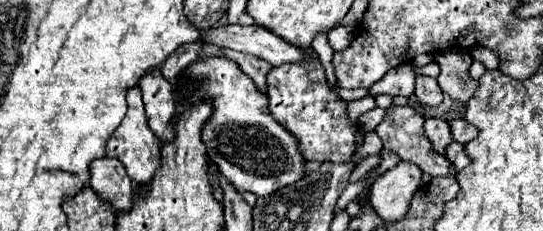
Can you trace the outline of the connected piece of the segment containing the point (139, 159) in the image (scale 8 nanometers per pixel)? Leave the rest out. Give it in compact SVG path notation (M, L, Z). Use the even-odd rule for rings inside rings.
M138 86L130 88L128 94L126 94L126 98L128 98L128 114L124 116L122 124L114 130L114 134L110 136L110 140L106 144L106 156L118 158L126 166L128 176L136 184L146 184L154 176L156 168L160 166L160 140L156 138L156 134L150 130L150 126L146 122L140 88Z

